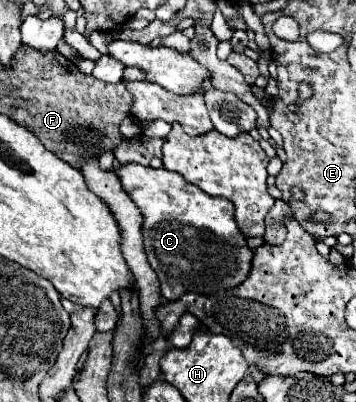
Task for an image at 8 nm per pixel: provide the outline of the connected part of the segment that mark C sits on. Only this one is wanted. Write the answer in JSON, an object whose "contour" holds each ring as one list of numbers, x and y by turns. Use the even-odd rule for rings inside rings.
{"contour":[[129,164,129,166,119,166,115,174,119,176,125,192,131,196,131,200,139,206,139,210,145,216,145,222,143,222,145,252,149,256,153,270,159,276,163,298,179,300,187,292,215,294,219,290,235,288,247,278,251,270,253,252,247,246,247,238,235,224,233,204,227,198,209,196,203,190,199,190,195,184,183,180,177,172,169,172,165,168,155,170,149,166,145,168,141,164]]}

